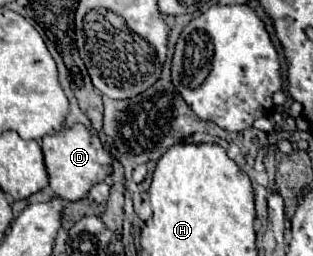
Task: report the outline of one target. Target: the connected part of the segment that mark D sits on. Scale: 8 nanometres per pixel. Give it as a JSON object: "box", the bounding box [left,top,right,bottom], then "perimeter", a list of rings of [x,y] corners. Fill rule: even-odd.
{"box":[41,124,111,202],"perimeter":[[[75,124],[73,128],[67,128],[59,134],[45,136],[41,140],[41,150],[43,150],[47,176],[49,176],[49,188],[57,198],[67,202],[77,202],[85,198],[89,188],[95,182],[101,182],[111,172],[109,150],[101,144],[101,140],[93,132],[89,132],[81,124]]]}

